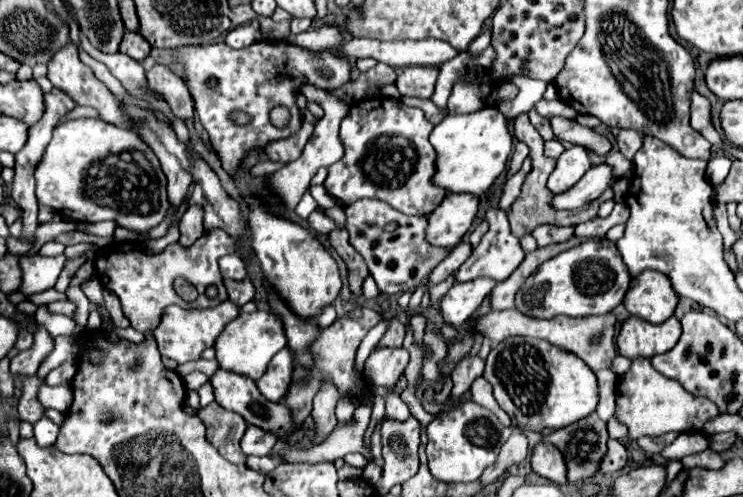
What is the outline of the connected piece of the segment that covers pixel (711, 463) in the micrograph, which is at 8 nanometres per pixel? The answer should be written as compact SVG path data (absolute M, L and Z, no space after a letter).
M706 449L698 455L690 455L690 457L684 457L682 459L682 465L684 469L694 469L694 467L704 467L704 469L722 469L724 467L724 459L712 451L712 449Z

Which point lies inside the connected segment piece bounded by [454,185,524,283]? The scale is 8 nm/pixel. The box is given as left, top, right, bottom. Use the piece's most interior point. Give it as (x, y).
(499, 253)

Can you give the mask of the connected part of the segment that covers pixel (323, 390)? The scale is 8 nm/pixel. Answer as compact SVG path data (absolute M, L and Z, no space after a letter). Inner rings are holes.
M324 377L316 397L314 397L314 411L312 417L318 425L318 435L314 437L316 443L322 443L326 439L326 435L336 427L336 401L340 397L340 391L336 389L336 385L332 385L332 381L328 381L328 377Z

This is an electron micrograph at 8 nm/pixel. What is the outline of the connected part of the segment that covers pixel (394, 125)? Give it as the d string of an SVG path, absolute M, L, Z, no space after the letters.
M374 97L354 103L350 113L344 117L340 125L340 139L344 143L346 153L338 163L328 167L328 179L324 181L324 187L344 205L368 197L368 199L380 199L406 215L430 215L448 195L446 189L432 185L432 177L436 173L436 151L428 141L432 129L434 125L424 117L422 109L408 107L400 99Z

